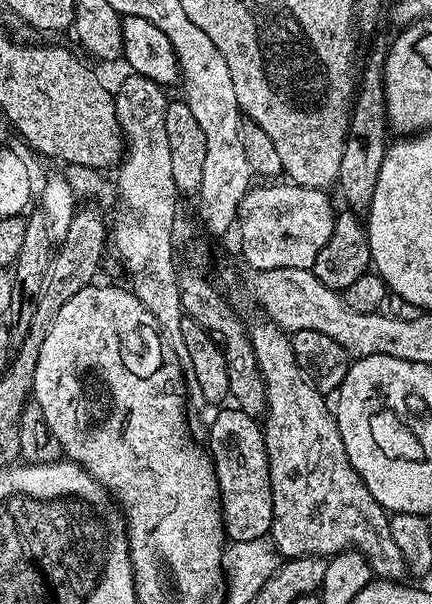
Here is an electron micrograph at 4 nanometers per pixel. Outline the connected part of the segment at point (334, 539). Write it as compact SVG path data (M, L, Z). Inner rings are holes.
M261 318L254 328L248 329L249 341L255 350L255 362L261 371L261 377L265 383L265 411L263 413L263 431L265 433L265 449L267 450L267 466L271 474L271 502L273 503L273 526L271 529L271 543L282 557L292 558L294 556L320 556L322 558L332 558L339 552L352 550L360 552L361 557L369 563L374 577L379 580L392 580L401 582L406 579L405 563L403 562L403 554L399 554L399 546L395 546L395 541L391 538L391 526L389 525L390 513L385 511L383 506L379 506L379 502L375 502L375 498L371 498L371 490L367 490L367 486L363 482L363 478L359 478L357 471L351 466L351 462L347 458L347 450L343 438L339 434L339 426L337 425L337 417L334 409L331 407L324 395L318 392L317 387L306 378L305 373L301 371L300 366L295 362L295 354L292 353L292 342L290 333L285 329L274 324L268 318Z

